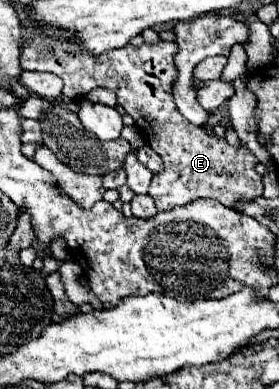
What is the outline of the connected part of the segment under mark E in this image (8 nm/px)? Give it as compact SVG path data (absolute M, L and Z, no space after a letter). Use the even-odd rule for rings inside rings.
M34 35L30 45L24 47L20 65L24 71L54 73L64 81L62 95L78 99L88 95L96 87L106 87L116 93L118 103L134 117L136 127L142 131L146 143L162 157L164 171L152 177L150 197L158 211L170 211L174 207L192 203L194 199L208 197L234 209L238 201L252 201L262 195L262 175L258 175L258 159L246 145L230 145L224 137L210 135L198 125L186 121L172 97L172 83L176 79L174 55L178 45L174 41L158 41L156 45L126 45L110 49L98 57L90 55L82 45L72 39L58 39L48 35Z

